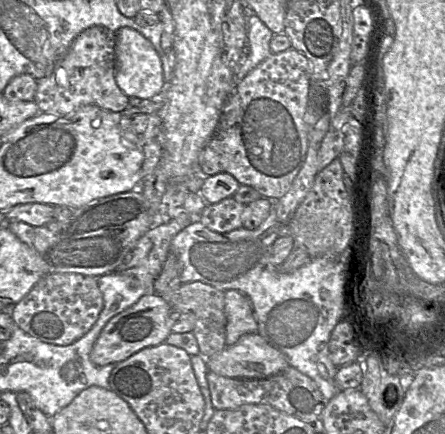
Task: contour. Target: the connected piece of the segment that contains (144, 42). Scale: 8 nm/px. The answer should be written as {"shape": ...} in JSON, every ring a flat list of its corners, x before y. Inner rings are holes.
{"shape":[[123,27,115,37,115,80,127,97,151,99,164,85,162,61,152,44,138,31]]}

